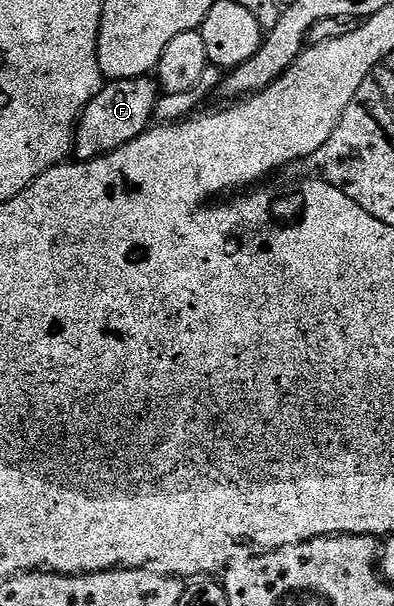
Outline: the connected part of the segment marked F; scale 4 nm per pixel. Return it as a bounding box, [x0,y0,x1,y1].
[75,77,158,161]

